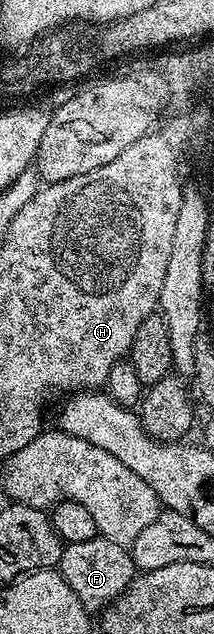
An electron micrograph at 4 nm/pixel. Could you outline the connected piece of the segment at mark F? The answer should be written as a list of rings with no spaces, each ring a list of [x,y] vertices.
[[[103,537],[83,540],[83,544],[68,544],[62,549],[59,569],[63,580],[75,592],[75,596],[90,612],[100,612],[120,598],[122,592],[133,583],[135,567],[128,549]]]

